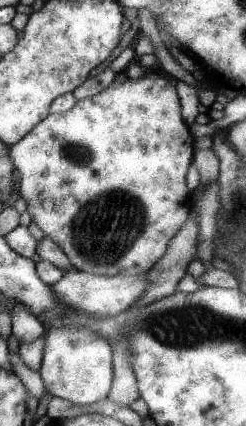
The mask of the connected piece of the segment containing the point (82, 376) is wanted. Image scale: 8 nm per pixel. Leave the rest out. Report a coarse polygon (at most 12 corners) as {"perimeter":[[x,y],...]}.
{"perimeter":[[86,327],[46,331],[40,374],[75,405],[104,400],[113,347]]}

